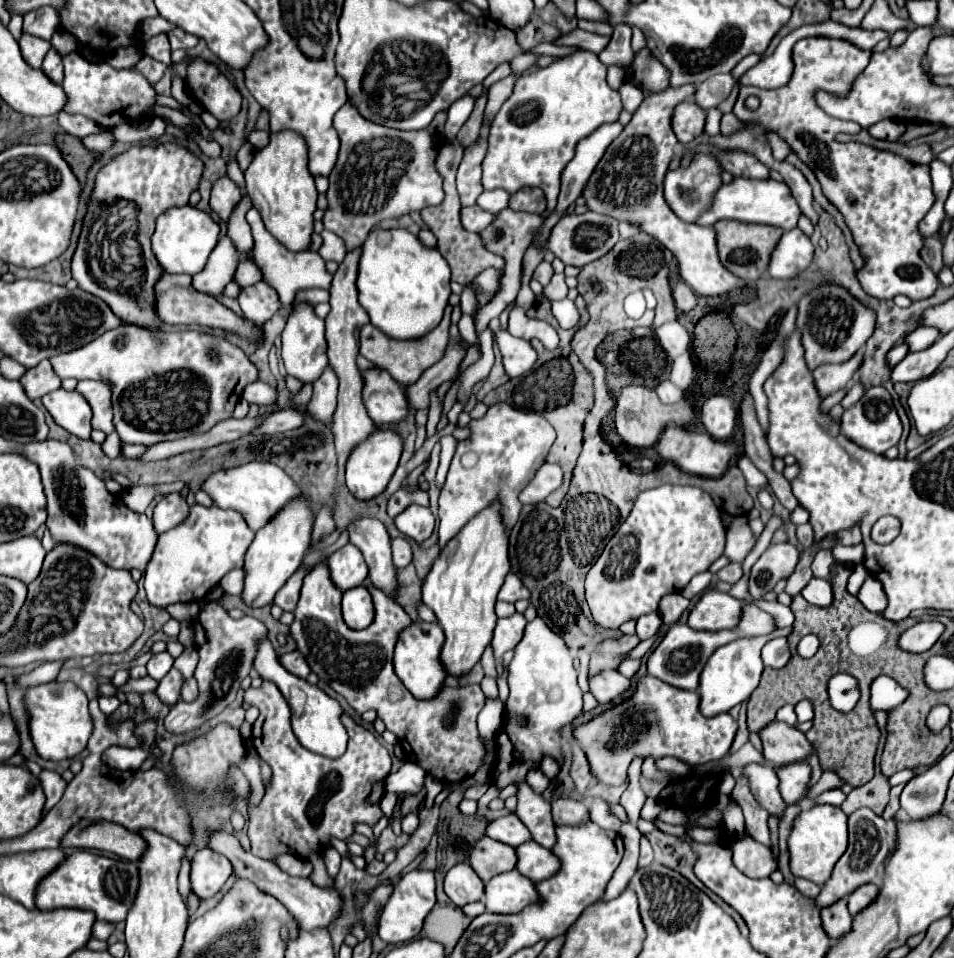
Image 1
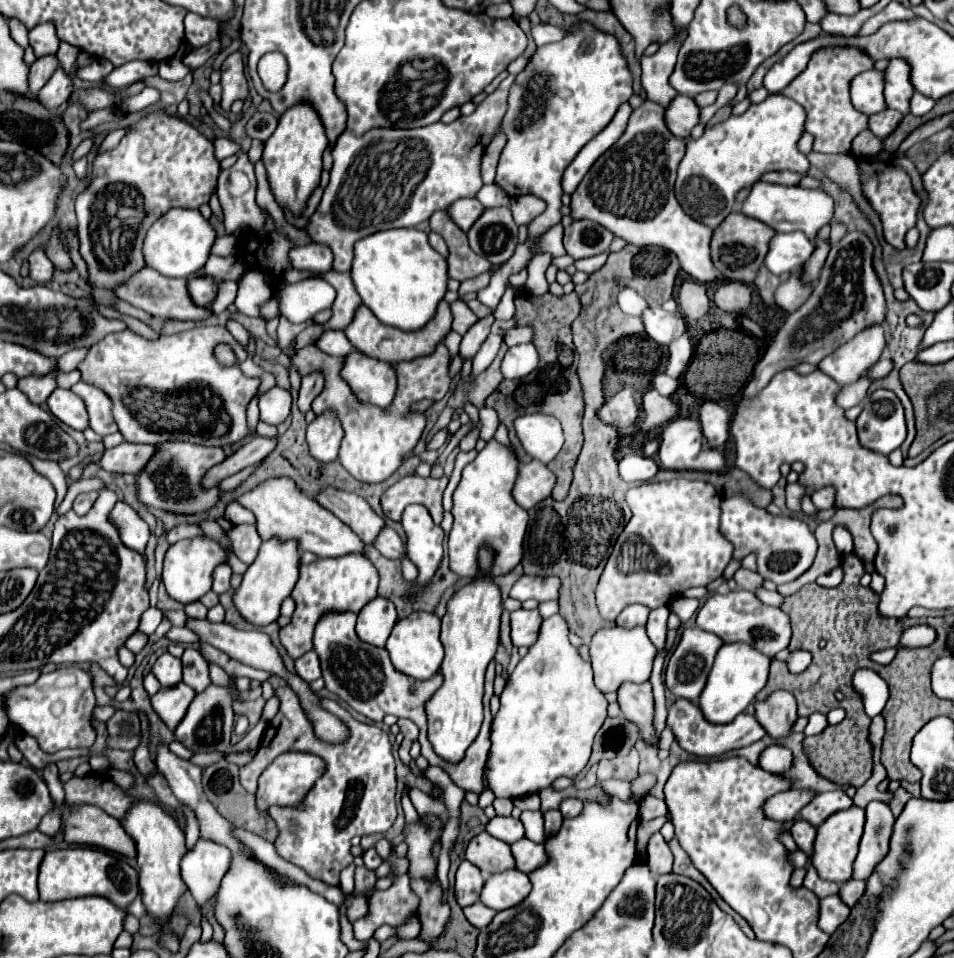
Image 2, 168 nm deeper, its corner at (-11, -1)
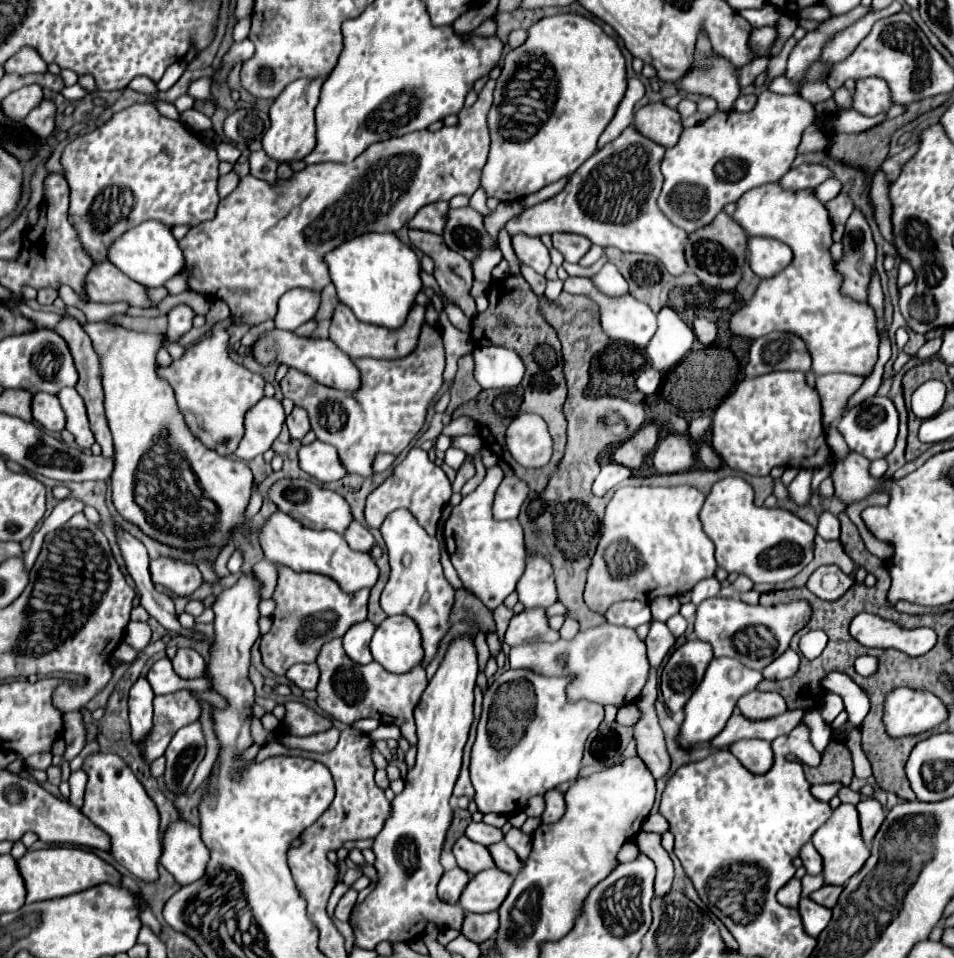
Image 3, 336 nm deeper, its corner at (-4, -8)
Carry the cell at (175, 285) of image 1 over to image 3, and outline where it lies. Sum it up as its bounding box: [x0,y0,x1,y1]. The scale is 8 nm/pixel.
[85,262,153,306]

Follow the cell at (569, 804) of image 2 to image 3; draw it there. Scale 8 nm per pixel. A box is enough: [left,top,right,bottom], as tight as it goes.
[541,788,565,824]

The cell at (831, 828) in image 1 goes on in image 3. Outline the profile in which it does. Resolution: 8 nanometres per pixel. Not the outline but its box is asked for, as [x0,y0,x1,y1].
[811,804,869,886]

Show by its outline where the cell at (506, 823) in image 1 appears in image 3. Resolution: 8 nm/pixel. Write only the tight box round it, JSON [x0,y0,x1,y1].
[465,822,503,846]

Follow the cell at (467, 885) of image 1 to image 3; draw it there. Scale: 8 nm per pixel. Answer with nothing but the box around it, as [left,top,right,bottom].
[439,868,469,904]

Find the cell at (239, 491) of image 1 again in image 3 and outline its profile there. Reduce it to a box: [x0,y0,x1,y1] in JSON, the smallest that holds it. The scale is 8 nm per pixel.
[259,512,379,592]

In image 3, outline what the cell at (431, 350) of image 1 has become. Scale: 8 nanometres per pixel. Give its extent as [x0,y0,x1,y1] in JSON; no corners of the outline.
[329,302,425,360]

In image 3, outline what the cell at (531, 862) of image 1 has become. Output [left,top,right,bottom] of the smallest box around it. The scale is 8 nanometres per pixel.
[487,842,521,874]

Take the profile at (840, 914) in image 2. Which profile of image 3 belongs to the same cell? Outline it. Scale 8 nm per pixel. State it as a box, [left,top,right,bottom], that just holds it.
[799,898,831,938]

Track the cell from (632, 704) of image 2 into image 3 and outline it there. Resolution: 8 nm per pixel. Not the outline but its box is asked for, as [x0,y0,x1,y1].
[635,676,671,780]

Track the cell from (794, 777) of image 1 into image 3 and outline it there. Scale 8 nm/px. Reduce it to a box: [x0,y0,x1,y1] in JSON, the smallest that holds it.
[729,740,773,774]

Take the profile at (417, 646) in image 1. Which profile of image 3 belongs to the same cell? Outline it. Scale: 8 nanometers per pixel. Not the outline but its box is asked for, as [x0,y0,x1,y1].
[371,616,423,674]

